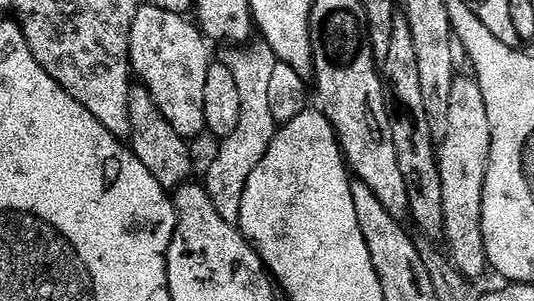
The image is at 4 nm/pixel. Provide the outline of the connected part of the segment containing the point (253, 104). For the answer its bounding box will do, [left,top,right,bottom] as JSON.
[206,40,278,228]

